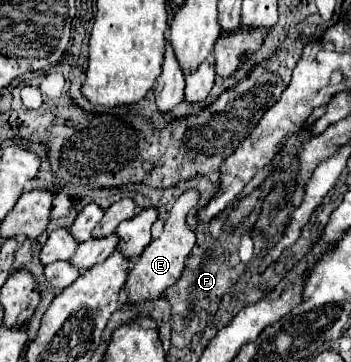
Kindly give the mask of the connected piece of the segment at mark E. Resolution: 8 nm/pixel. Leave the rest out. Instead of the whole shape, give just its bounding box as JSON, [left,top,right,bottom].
[127,189,201,303]

